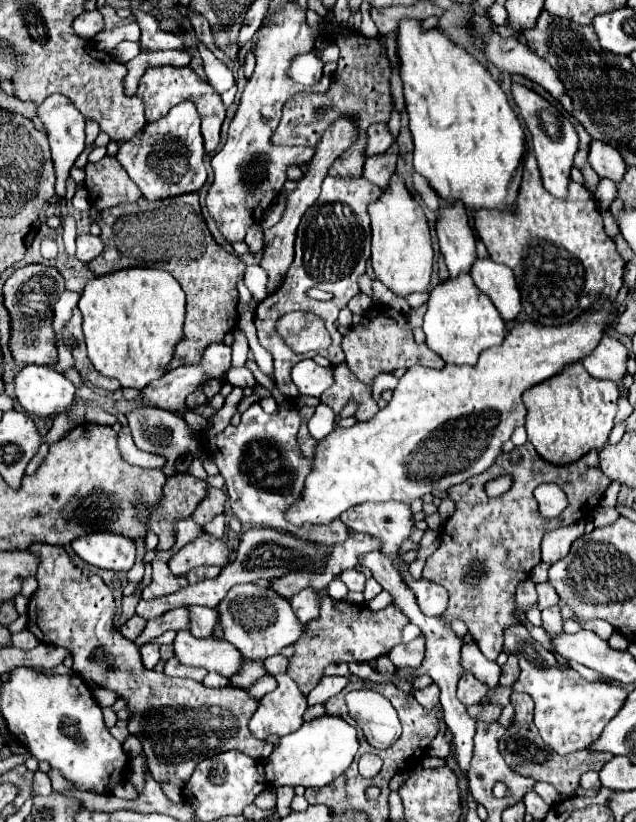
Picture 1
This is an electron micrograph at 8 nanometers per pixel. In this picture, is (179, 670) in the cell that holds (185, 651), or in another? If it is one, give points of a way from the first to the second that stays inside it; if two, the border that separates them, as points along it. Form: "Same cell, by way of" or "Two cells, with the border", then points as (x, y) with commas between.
Two cells, with the border (174, 657), (179, 659), (179, 661), (183, 665), (193, 666), (194, 668), (204, 668), (206, 672)

